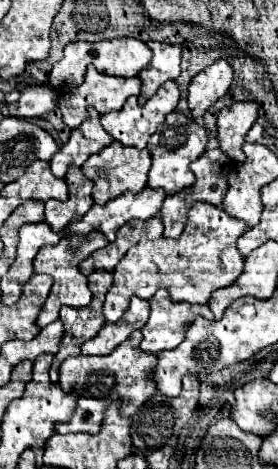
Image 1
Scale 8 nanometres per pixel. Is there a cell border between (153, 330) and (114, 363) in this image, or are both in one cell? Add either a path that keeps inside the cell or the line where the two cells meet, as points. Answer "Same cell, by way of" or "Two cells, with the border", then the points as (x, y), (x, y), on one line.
Two cells, with the border (142, 329), (142, 342), (140, 343), (140, 347), (149, 354), (157, 355)

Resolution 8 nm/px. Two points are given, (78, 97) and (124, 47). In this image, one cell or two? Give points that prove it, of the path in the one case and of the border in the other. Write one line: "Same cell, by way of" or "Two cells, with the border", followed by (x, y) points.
Two cells, with the border (60, 93), (68, 92), (81, 85), (86, 69), (90, 65), (94, 65), (99, 72), (107, 73), (111, 76), (123, 78), (138, 76)

